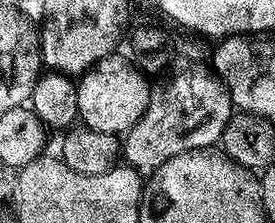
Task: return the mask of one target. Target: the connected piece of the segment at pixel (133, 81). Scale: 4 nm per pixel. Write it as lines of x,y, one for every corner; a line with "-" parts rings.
119,57
102,58
78,79
77,104
79,118
84,127
97,132
123,136
139,123
141,116
146,112
153,86
147,83
150,82
148,75
144,74
134,61

